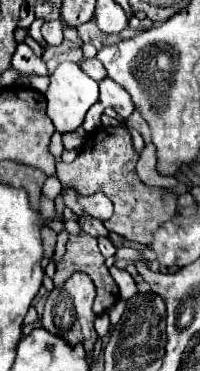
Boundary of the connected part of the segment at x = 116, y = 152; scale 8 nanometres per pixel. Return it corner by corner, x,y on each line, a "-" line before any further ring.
101,125
89,133
81,153
73,163
57,163
57,177
63,187
71,187
79,195
93,195
97,191
105,193
115,205
115,213
103,222
107,230
119,233
129,241
151,245
151,231
177,213
177,193
145,185
135,171
137,159
139,155
133,151
131,135
125,129

